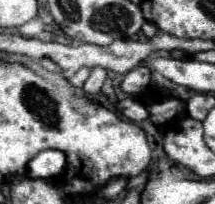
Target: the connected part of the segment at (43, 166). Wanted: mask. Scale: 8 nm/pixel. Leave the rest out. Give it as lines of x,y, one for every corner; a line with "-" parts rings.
55,149
41,151
29,163
29,177
37,177
37,179
55,179
63,171
65,171
65,153

